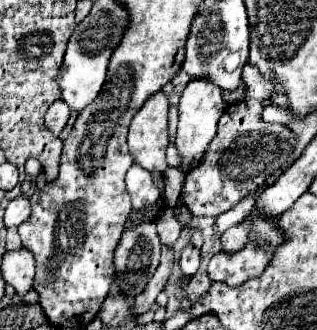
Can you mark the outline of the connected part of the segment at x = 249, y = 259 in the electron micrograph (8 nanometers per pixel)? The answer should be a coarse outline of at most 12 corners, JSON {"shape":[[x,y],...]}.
{"shape":[[250,213],[246,245],[208,263],[214,283],[240,287],[260,277],[282,245],[276,219]]}

